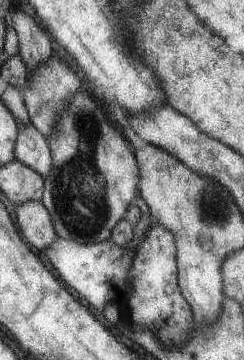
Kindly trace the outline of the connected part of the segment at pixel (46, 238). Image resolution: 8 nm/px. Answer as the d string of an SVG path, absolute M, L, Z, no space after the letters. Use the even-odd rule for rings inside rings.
M25 201L16 207L16 223L28 245L43 251L57 236L41 201Z

